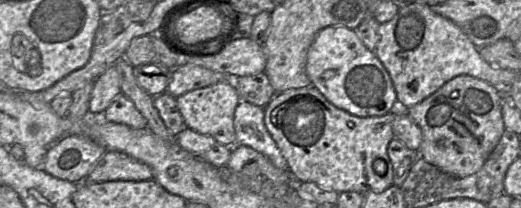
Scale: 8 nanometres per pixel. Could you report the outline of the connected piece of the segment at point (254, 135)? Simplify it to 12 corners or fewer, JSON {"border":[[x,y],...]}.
{"border":[[241,100],[235,109],[236,145],[288,163],[265,126],[264,107]]}

